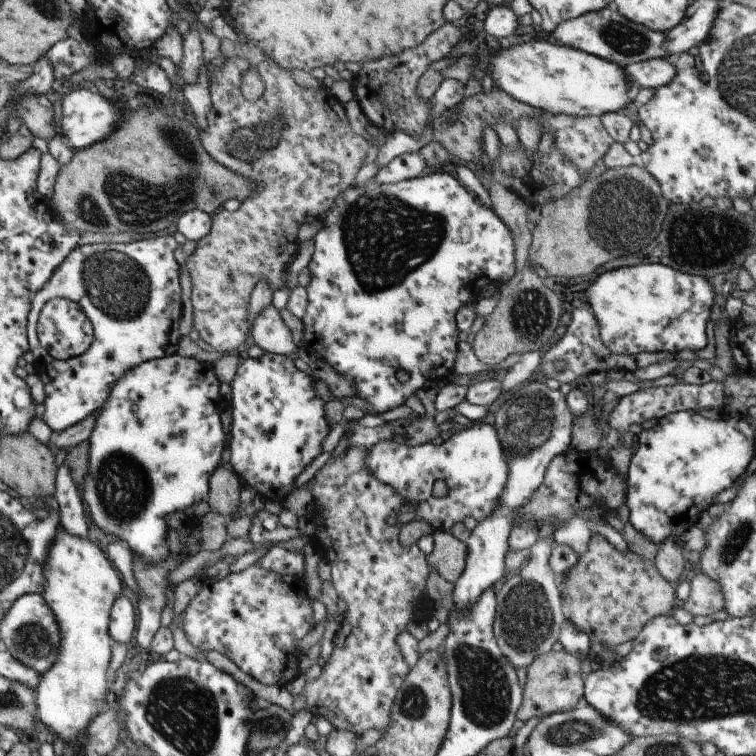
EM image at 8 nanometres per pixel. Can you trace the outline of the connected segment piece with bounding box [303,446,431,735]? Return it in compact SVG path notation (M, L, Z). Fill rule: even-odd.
M350 447L347 450L344 458L333 459L332 456L328 462L315 474L314 485L312 486L312 494L314 497L314 508L308 516L312 518L316 528L314 535L307 539L314 545L314 548L323 556L323 559L329 562L332 568L332 584L336 589L339 598L342 598L346 602L346 611L344 612L344 620L342 621L341 627L335 634L334 651L331 655L328 663L322 668L321 676L310 682L304 684L303 692L306 697L306 709L311 711L315 716L322 716L326 718L334 729L341 729L343 731L351 731L354 734L363 734L372 728L383 732L387 729L390 722L390 713L392 708L393 700L395 699L396 693L404 682L405 676L409 673L410 666L405 661L401 648L397 643L397 636L402 632L406 631L406 626L410 620L416 621L420 619L426 619L430 616L431 608L429 606L430 601L427 597L426 590L424 588L426 579L429 573L429 564L427 563L427 556L418 549L418 545L408 545L407 547L402 546L399 541L399 528L402 524L396 526L389 526L387 524L389 516L396 516L406 510L406 501L395 491L390 485L380 482L376 477L373 477L365 465L365 458L370 447ZM320 502L324 507L324 510L319 510L316 507L316 503Z

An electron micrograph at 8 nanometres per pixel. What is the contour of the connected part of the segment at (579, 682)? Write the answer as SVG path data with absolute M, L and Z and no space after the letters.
M562 649L550 650L538 656L527 670L527 682L522 689L523 701L517 718L526 722L536 716L576 709L576 703L585 693L585 680L582 679L580 664L581 660L576 655Z

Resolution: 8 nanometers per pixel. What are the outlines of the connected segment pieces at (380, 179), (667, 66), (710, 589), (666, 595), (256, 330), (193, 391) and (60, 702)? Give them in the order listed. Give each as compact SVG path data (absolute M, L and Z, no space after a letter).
M404 152L380 167L373 178L379 185L392 185L408 179L415 179L424 172L426 163L418 152Z
M666 57L632 63L624 68L631 84L631 98L642 88L657 89L667 85L677 72L674 60Z
M699 572L694 576L691 583L689 598L684 601L683 609L693 616L706 616L720 612L725 608L725 594L713 578Z
M594 535L589 539L589 549L579 556L574 567L564 574L565 580L559 582L561 597L564 602L566 616L582 632L590 637L592 643L600 643L610 648L620 646L628 640L634 640L640 631L653 618L671 614L674 608L676 585L669 583L655 567L655 563L640 558L636 553L623 555L602 535Z
M270 303L253 318L251 334L255 344L265 353L288 357L297 351L298 346L290 327L283 321L282 312Z
M170 355L129 370L115 382L100 408L101 413L88 440L88 474L83 480L81 495L90 510L92 522L147 563L159 565L167 561L167 532L170 528L166 524L166 514L183 511L196 502L207 500L212 471L222 464L227 424L220 418L220 385L211 365L192 357Z
M58 528L57 536L50 545L43 575L44 594L41 594L53 610L61 630L61 647L53 667L42 673L35 690L38 718L66 744L72 738L80 738L86 726L98 714L104 704L104 694L110 692L113 673L108 670L111 659L107 643L109 614L114 601L123 591L120 576L112 568L104 551L89 539L81 539Z

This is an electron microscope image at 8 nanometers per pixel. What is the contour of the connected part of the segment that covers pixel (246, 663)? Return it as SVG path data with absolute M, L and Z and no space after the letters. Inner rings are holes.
M255 564L218 581L209 576L202 578L202 586L190 601L180 623L190 644L199 650L216 650L258 682L286 687L298 677L301 658L298 642L314 626L311 616L311 600L306 592L306 581L301 576L283 575Z

